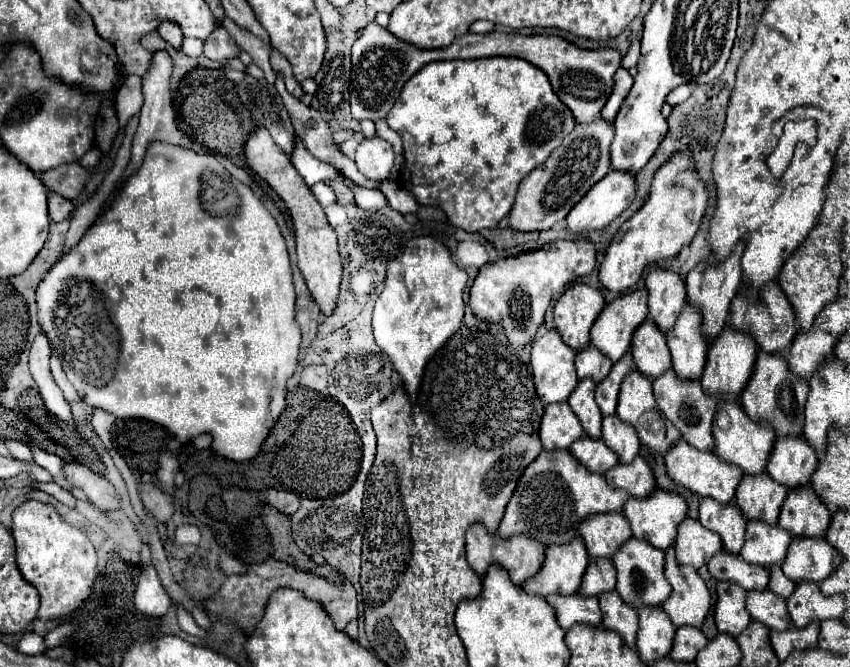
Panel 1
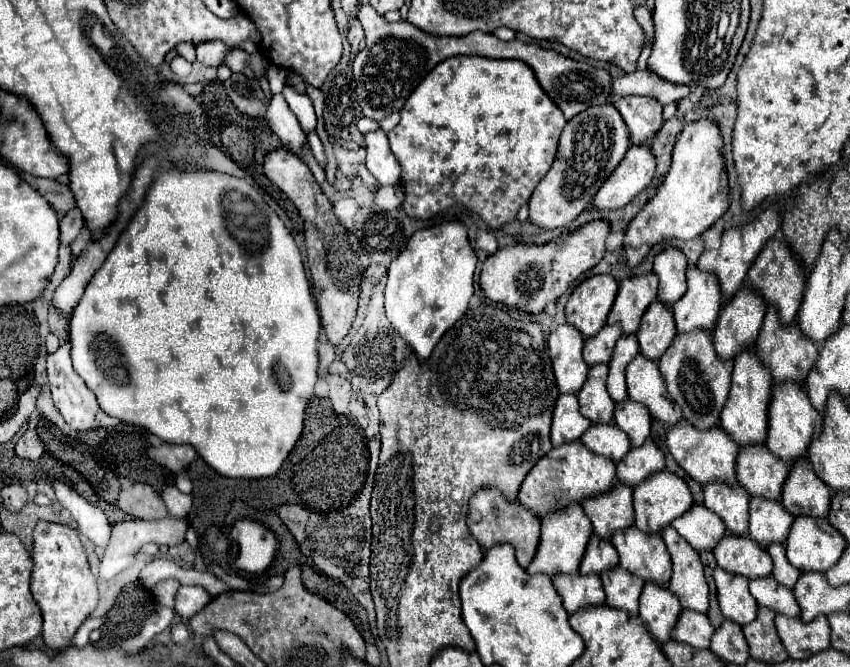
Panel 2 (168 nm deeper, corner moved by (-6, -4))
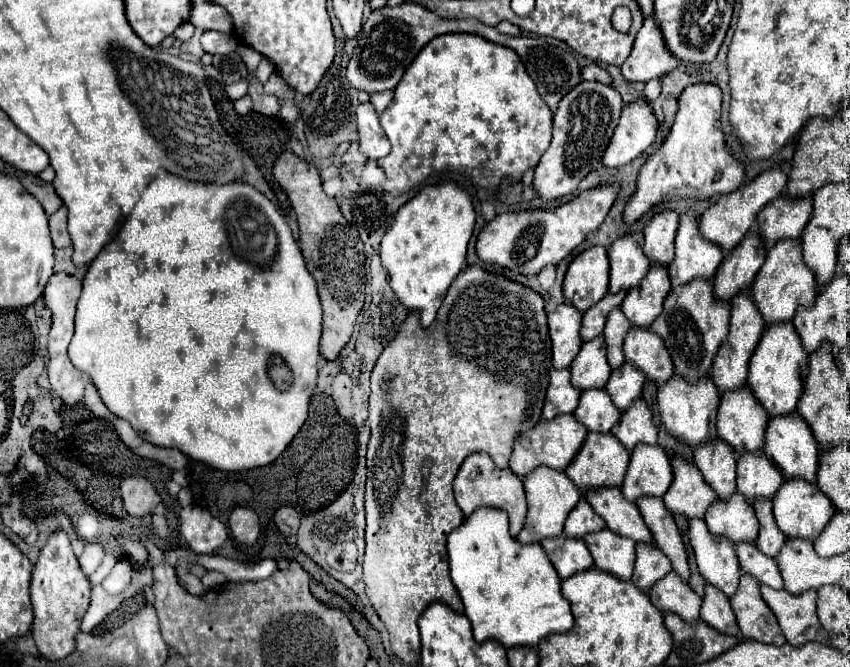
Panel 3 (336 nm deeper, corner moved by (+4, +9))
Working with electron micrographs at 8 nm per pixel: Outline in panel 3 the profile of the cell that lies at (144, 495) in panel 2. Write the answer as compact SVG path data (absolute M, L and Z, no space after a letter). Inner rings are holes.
M137 476L125 478L121 482L121 498L123 498L125 510L133 516L147 514L161 502L151 482L147 482L145 478L137 478Z

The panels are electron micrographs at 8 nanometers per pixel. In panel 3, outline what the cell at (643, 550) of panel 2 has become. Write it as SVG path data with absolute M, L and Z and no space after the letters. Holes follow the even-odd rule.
M621 490L601 492L601 496L589 496L587 502L605 520L611 532L617 532L619 536L631 538L641 544L653 544L651 530L647 528L641 510L635 504L629 504L621 496Z

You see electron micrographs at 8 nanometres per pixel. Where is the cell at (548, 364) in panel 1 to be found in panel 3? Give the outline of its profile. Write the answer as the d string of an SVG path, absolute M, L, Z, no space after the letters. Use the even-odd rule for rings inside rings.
M559 304L547 312L549 336L553 342L553 368L569 368L581 348L581 312L569 304Z

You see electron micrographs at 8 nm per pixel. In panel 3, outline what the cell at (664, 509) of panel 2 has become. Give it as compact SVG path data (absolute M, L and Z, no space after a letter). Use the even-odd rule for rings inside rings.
M637 444L631 452L625 482L621 492L633 504L643 496L665 496L673 482L673 466L665 450L661 446Z

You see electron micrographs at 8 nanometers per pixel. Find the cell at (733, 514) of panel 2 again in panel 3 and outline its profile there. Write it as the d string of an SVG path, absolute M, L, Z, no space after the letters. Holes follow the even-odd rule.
M717 440L717 448L701 448L701 452L695 452L695 466L721 500L727 500L737 492L735 462L737 456L733 456L721 440Z

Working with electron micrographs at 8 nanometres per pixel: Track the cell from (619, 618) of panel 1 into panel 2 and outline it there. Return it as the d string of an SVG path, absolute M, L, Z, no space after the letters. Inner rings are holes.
M611 569L611 573L603 573L601 581L607 593L607 605L637 615L639 597L645 581L639 581L639 577L627 573L627 569Z

